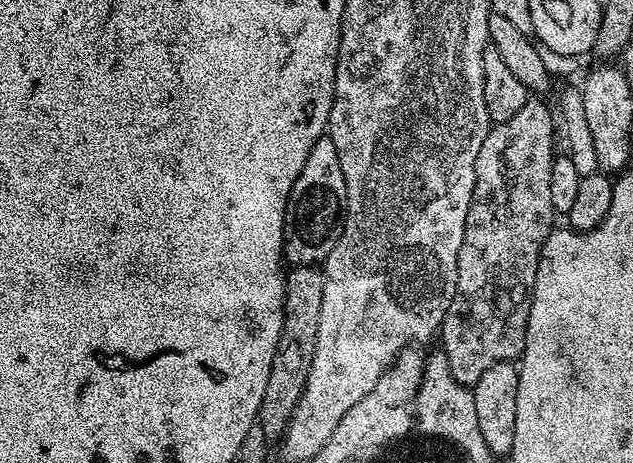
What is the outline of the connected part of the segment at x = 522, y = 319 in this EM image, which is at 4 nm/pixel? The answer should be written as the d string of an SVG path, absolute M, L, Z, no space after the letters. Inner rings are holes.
M528 98L525 106L521 106L521 110L517 110L517 114L513 114L513 118L509 118L509 122L501 122L487 129L487 137L485 142L481 142L481 150L477 153L477 162L475 163L475 189L473 190L473 198L469 206L469 214L465 218L465 234L461 238L461 250L457 254L457 290L453 302L449 302L449 310L443 319L441 329L441 337L443 336L443 344L441 350L445 354L445 358L449 358L449 370L453 370L453 378L457 378L457 382L473 386L477 382L477 378L481 378L481 374L485 374L485 370L489 370L489 366L493 366L497 362L518 361L525 350L525 338L527 337L527 323L529 322L529 310L531 309L531 295L533 294L533 286L537 278L537 262L539 255L543 249L545 238L553 231L554 222L557 219L557 213L553 206L553 197L549 187L549 170L553 166L557 149L555 149L555 122L556 117L551 117L551 112L542 104L542 99Z

